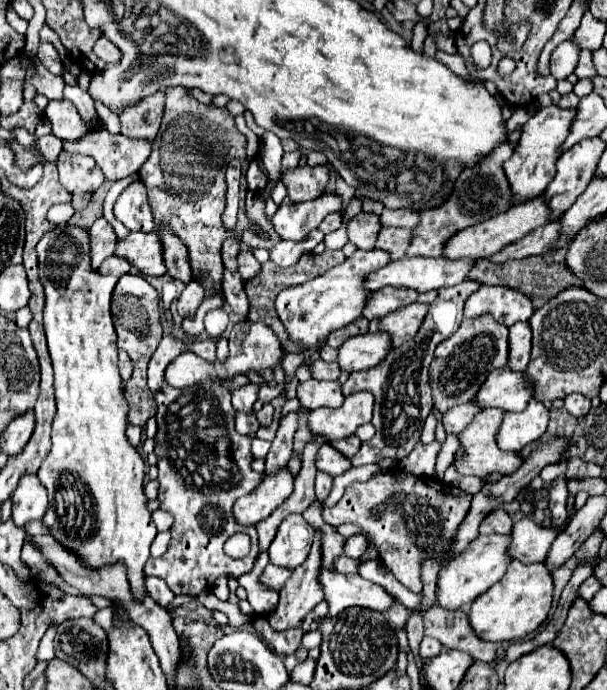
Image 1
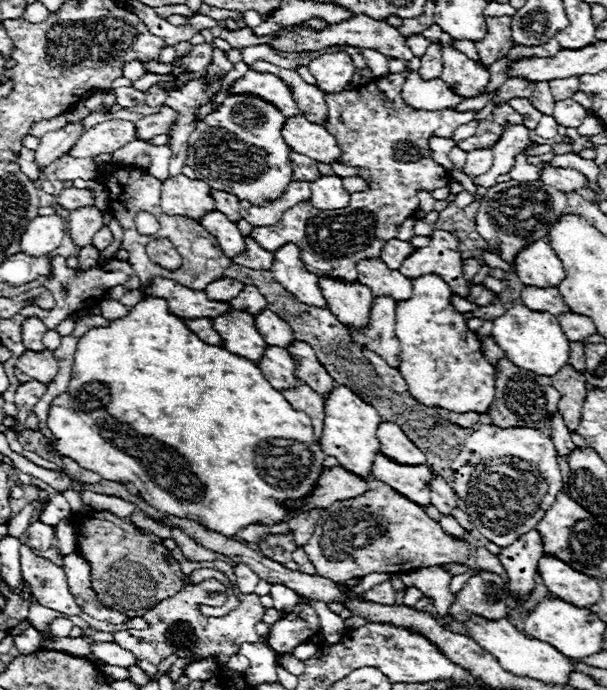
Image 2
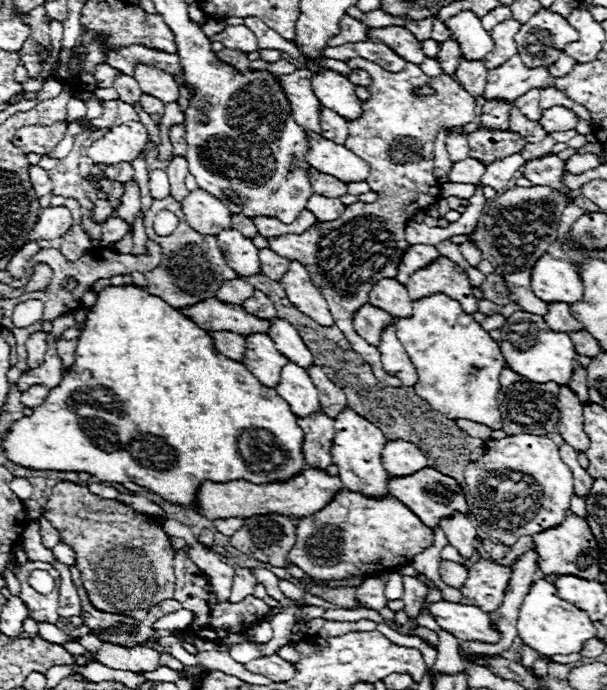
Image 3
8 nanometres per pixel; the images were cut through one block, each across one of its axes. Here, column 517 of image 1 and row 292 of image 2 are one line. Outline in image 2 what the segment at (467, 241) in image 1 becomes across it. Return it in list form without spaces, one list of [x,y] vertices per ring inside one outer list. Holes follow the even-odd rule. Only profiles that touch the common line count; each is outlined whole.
[[[220,278],[218,282],[212,282],[210,286],[206,286],[206,294],[212,300],[220,300],[220,302],[230,302],[232,298],[236,298],[240,292],[244,290],[244,284],[232,278]]]

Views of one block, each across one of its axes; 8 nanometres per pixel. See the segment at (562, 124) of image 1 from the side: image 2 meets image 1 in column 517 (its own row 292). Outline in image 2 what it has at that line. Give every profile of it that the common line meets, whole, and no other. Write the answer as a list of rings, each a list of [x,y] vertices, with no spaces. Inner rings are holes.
[[[154,278],[152,286],[144,294],[164,298],[170,306],[170,312],[176,314],[178,318],[184,318],[184,320],[218,318],[218,316],[230,312],[230,308],[232,308],[230,304],[224,306],[226,302],[210,300],[206,296],[206,292],[188,290],[182,284],[168,280],[168,278]]]

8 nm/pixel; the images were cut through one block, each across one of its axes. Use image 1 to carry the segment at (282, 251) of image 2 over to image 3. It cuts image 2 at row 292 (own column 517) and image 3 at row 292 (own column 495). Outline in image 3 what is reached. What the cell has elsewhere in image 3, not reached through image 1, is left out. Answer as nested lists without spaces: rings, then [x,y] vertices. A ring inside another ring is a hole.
[[[290,262],[290,268],[282,278],[282,288],[286,290],[290,302],[294,302],[298,310],[302,310],[302,314],[314,318],[314,322],[318,322],[320,326],[334,324],[326,300],[320,296],[318,288],[310,280],[308,270],[300,262]]]

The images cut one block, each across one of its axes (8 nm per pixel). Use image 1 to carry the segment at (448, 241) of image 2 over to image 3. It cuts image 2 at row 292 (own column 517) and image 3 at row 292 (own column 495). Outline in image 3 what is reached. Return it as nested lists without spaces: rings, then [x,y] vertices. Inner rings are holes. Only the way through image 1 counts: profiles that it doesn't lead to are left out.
[[[440,256],[436,262],[416,272],[406,290],[412,300],[428,298],[430,294],[450,294],[450,298],[458,300],[468,314],[478,312],[478,300],[472,294],[472,286],[468,282],[466,272],[446,256]]]

